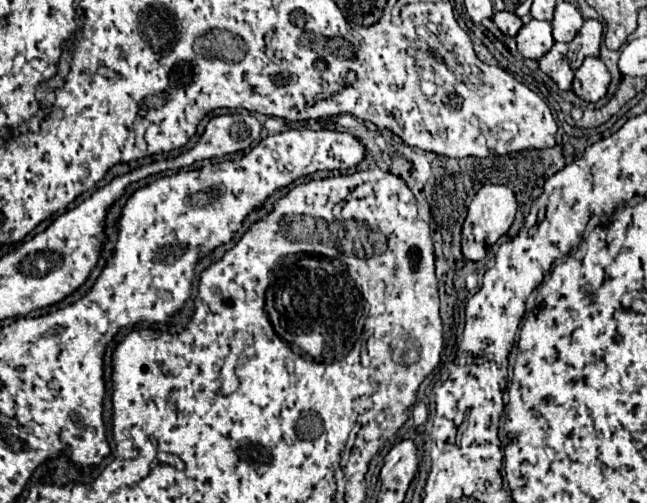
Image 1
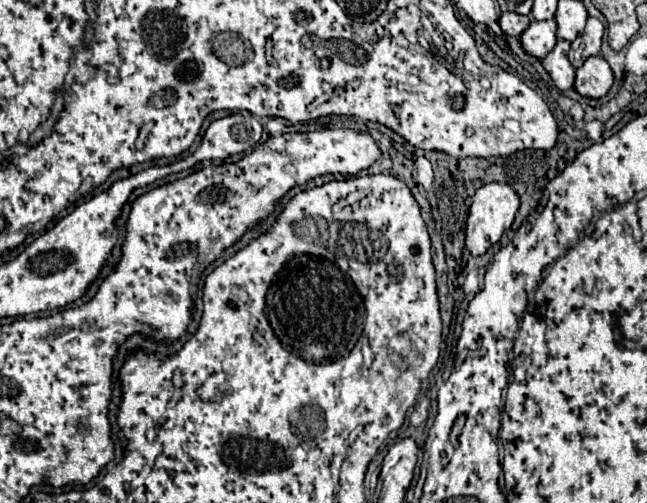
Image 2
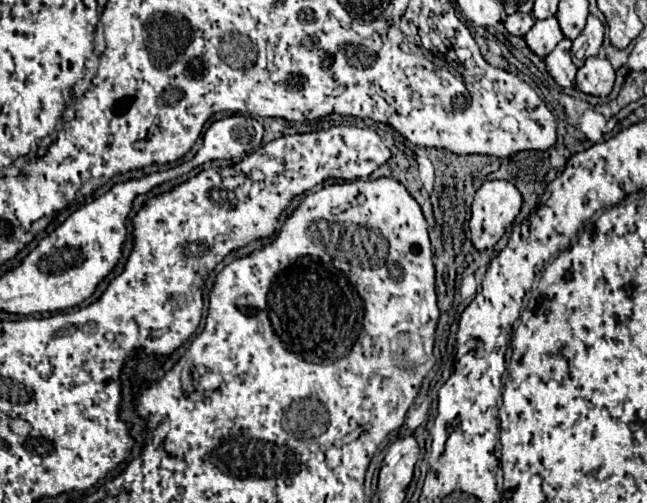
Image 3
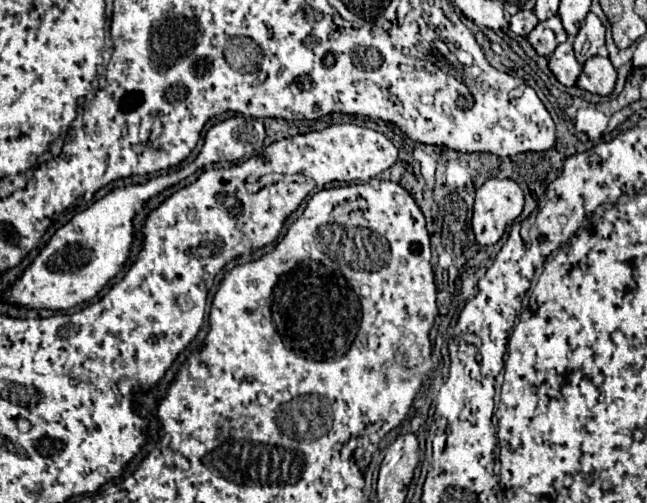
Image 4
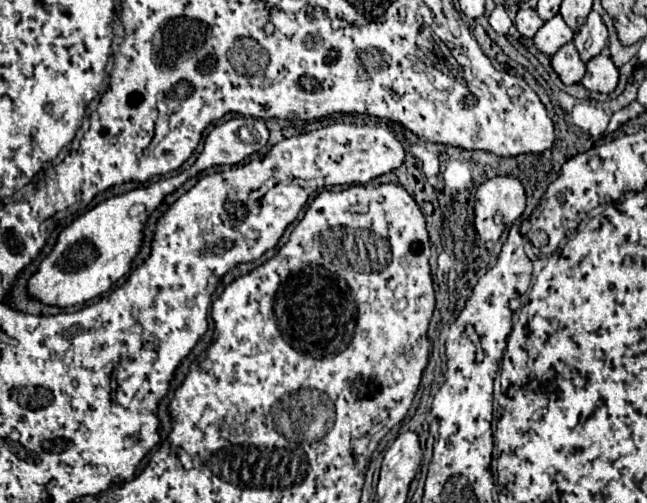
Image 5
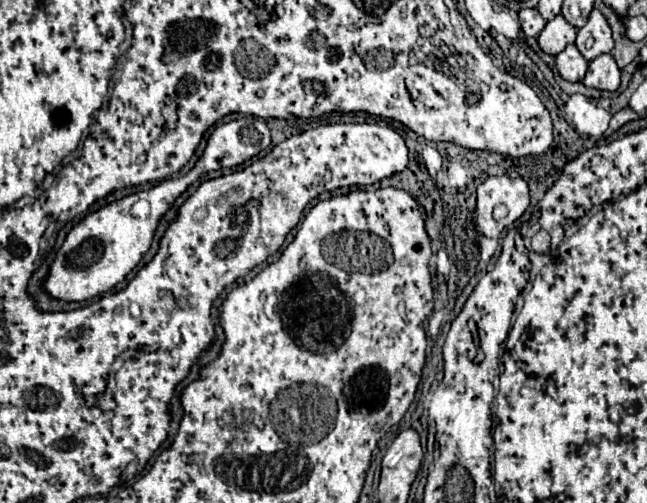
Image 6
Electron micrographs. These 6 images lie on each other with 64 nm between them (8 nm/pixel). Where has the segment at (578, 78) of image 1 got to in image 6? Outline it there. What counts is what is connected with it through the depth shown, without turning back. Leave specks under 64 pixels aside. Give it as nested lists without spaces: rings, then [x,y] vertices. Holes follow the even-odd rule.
[[[600,54],[588,64],[588,72],[582,80],[586,88],[598,90],[616,90],[620,86],[620,68],[610,54]]]

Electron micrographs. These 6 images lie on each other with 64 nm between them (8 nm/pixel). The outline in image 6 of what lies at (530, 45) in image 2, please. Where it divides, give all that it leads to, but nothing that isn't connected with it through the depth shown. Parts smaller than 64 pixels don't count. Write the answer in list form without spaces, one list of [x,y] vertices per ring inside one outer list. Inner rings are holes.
[[[556,16],[554,20],[550,20],[544,30],[538,34],[538,46],[546,52],[556,56],[558,52],[562,52],[568,44],[572,44],[576,40],[576,28],[570,26],[564,16]]]

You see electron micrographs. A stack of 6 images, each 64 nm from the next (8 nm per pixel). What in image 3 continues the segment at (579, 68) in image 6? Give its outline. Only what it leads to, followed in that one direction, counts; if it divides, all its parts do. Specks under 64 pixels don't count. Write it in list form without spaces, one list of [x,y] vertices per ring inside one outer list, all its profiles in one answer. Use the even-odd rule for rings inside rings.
[[[564,38],[544,58],[546,70],[556,80],[556,84],[562,88],[570,88],[574,84],[574,78],[576,78],[576,66],[572,64],[572,58],[570,58],[570,46],[572,46],[572,42],[568,38]]]

